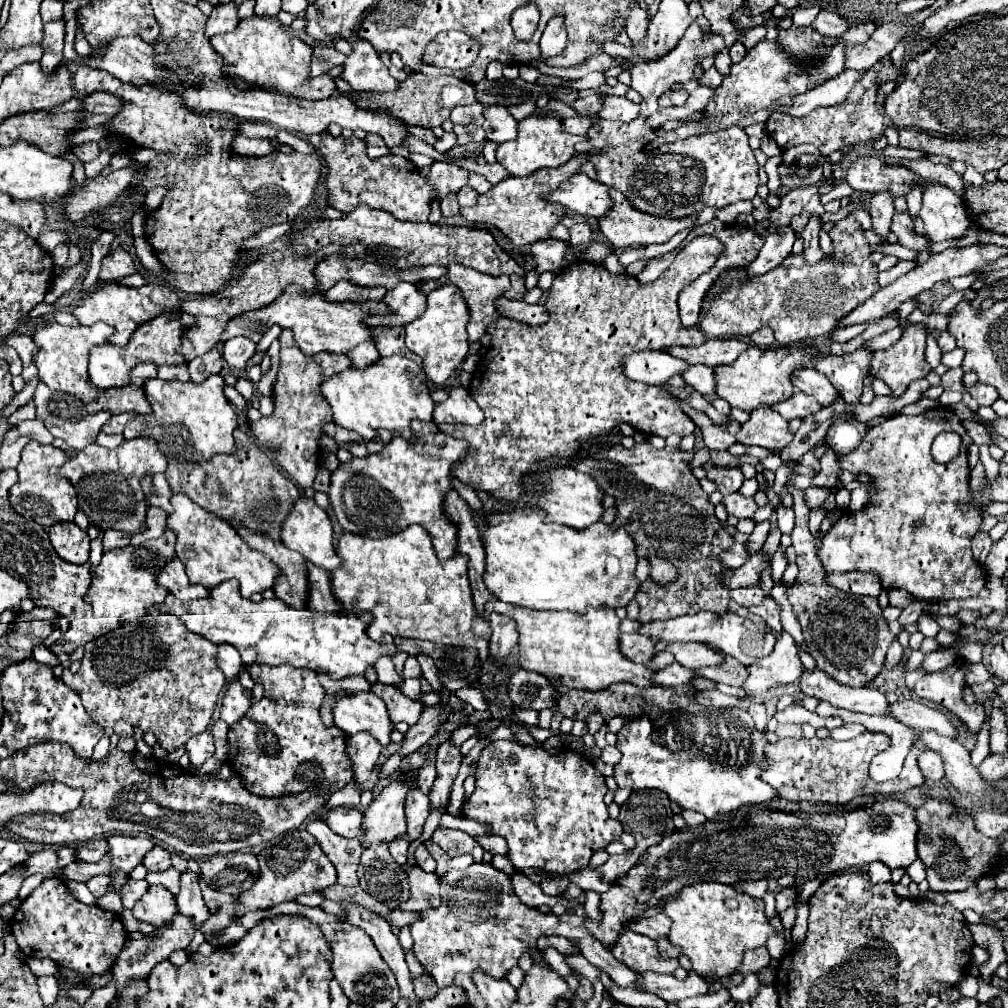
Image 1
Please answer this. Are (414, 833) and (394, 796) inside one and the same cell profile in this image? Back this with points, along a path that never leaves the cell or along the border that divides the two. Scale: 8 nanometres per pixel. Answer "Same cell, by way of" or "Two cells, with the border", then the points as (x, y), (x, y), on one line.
Two cells, with the border (406, 834), (407, 818), (405, 813), (404, 802), (407, 798), (408, 790), (411, 787)

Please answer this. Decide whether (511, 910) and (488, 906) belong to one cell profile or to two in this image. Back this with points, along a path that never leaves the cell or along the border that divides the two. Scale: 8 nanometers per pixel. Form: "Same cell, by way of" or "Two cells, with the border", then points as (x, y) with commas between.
Same cell, by way of (500, 909)

